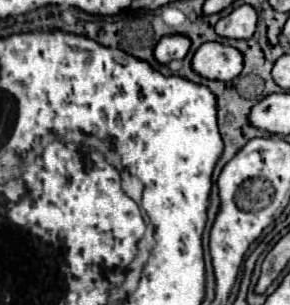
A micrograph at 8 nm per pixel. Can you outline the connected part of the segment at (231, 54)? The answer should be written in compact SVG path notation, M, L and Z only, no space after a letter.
M203 43L193 57L193 69L207 79L231 81L241 73L241 67L243 51L221 43Z

